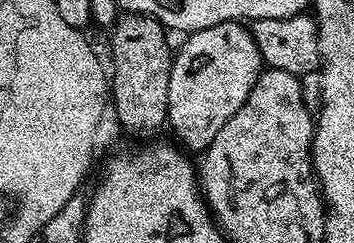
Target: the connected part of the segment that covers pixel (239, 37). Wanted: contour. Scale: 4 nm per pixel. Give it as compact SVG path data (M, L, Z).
M242 22L222 23L213 25L209 29L190 32L187 39L180 45L179 51L174 52L172 61L172 72L169 73L169 99L166 126L176 135L174 138L188 152L206 152L207 146L221 133L225 121L245 105L253 85L257 81L260 71L264 70L265 64L261 53L257 49L257 41L253 41L250 26Z

